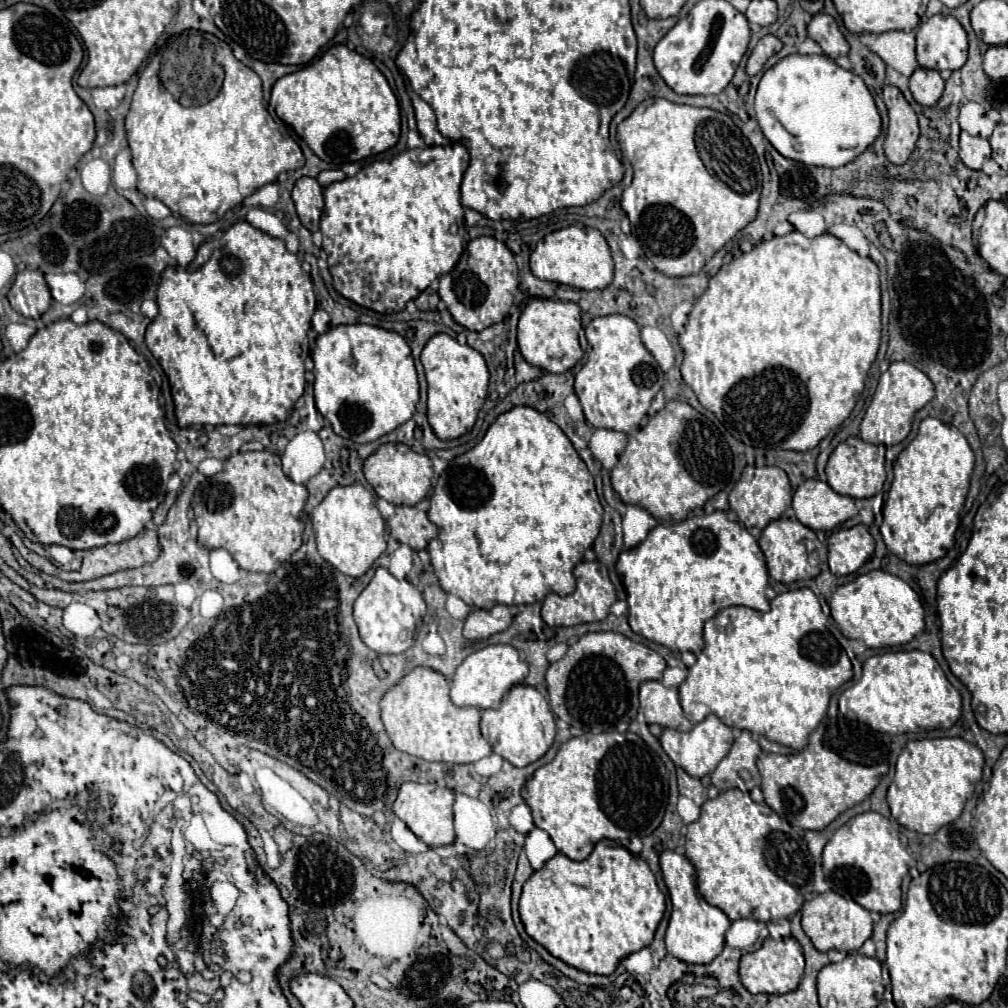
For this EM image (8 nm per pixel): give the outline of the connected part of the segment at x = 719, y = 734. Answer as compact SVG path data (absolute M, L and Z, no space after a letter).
M709 715L705 721L697 723L687 733L677 731L677 729L663 729L663 735L661 735L661 745L663 745L665 753L671 757L671 761L677 767L683 767L691 777L697 777L697 779L701 779L703 775L709 775L719 765L719 761L731 749L731 743L733 743L731 727L727 727L715 715Z

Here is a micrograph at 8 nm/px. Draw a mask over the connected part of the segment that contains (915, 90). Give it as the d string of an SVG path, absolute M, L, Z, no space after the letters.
M917 67L909 81L909 89L911 89L915 101L925 107L933 107L939 101L941 93L943 93L943 85L945 83L943 83L939 71L923 69L923 67Z

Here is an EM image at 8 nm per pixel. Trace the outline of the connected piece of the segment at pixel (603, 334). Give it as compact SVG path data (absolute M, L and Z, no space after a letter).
M625 315L597 317L585 327L585 335L587 361L575 375L575 395L583 405L585 419L593 427L631 433L647 415L653 397L663 385L665 373L645 349L637 323Z

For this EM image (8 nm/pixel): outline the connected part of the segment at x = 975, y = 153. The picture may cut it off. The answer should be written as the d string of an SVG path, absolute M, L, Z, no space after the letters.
M961 131L959 139L959 157L969 169L981 169L985 159L991 157L989 141L983 137L971 137L965 131Z

